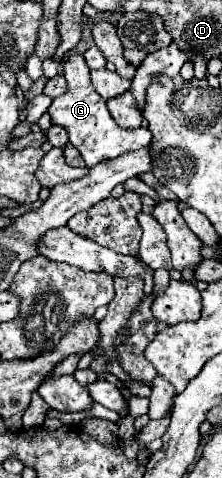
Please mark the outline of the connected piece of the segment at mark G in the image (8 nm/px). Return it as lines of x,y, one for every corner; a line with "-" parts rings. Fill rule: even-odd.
74,53
64,63
64,77
68,81
68,89
64,95
56,97
48,109
52,117
52,125
60,125
68,131
68,141
80,151
82,159
86,161
86,167
94,167
96,163
104,159
114,159
122,153
138,151
150,145
152,135
146,127
136,129
122,129
114,123
106,101
94,91
90,83
90,69
86,67
86,61
82,55

